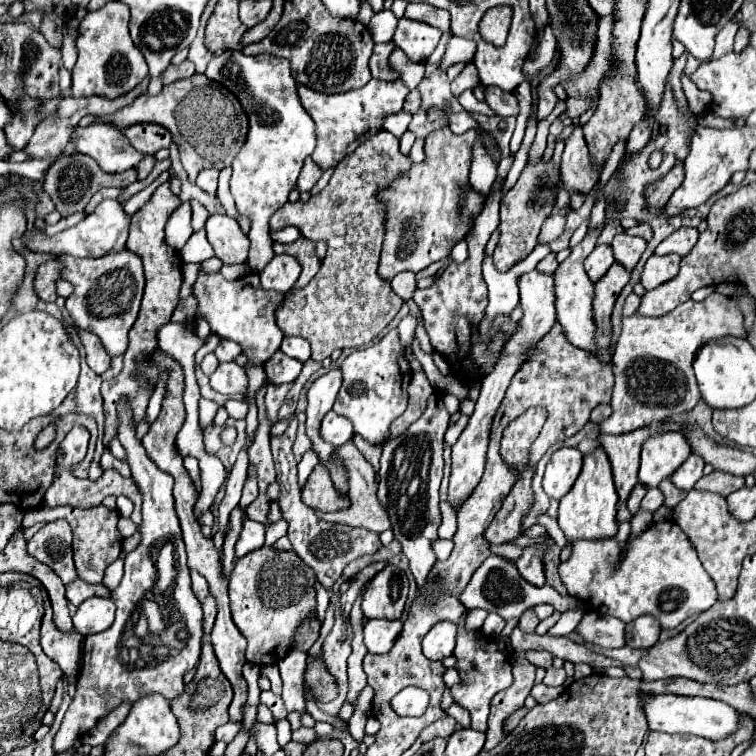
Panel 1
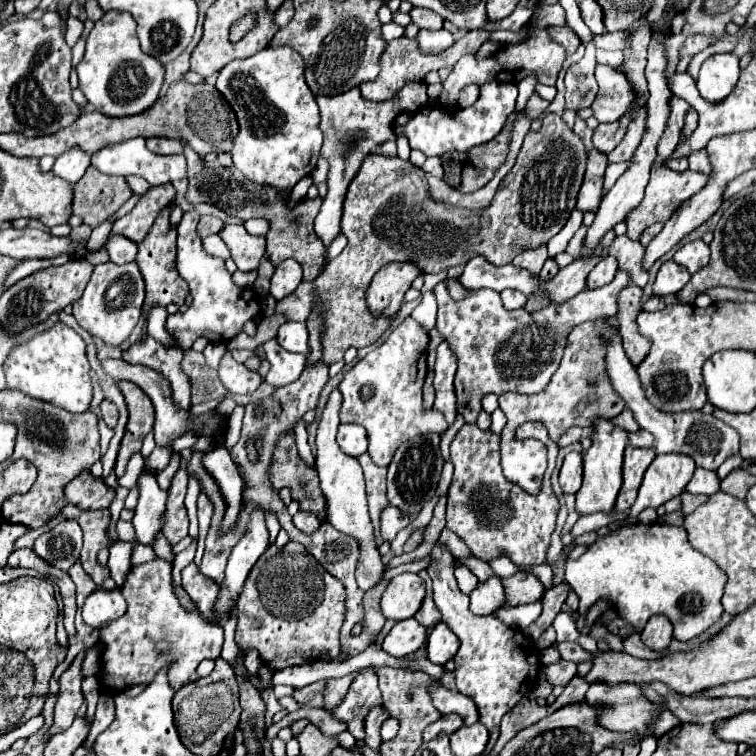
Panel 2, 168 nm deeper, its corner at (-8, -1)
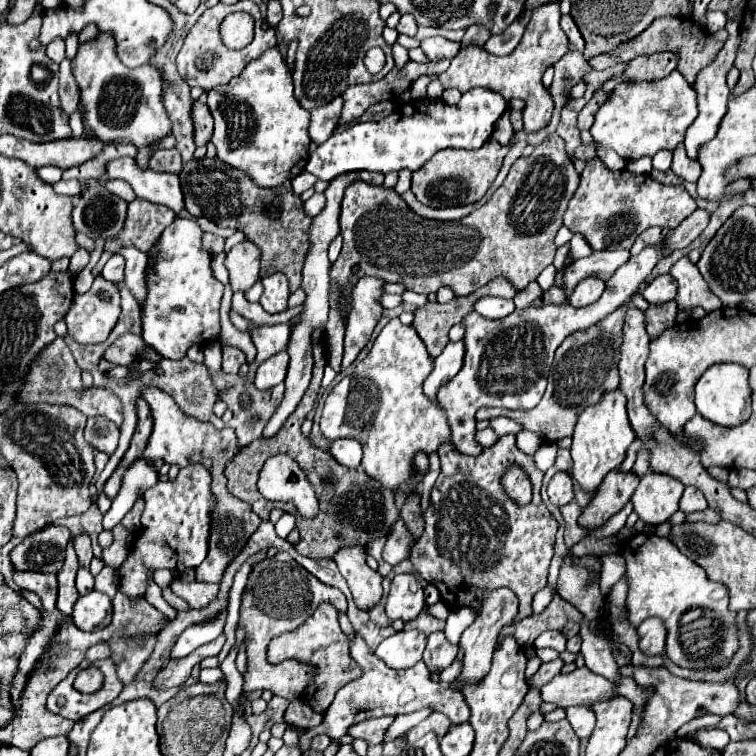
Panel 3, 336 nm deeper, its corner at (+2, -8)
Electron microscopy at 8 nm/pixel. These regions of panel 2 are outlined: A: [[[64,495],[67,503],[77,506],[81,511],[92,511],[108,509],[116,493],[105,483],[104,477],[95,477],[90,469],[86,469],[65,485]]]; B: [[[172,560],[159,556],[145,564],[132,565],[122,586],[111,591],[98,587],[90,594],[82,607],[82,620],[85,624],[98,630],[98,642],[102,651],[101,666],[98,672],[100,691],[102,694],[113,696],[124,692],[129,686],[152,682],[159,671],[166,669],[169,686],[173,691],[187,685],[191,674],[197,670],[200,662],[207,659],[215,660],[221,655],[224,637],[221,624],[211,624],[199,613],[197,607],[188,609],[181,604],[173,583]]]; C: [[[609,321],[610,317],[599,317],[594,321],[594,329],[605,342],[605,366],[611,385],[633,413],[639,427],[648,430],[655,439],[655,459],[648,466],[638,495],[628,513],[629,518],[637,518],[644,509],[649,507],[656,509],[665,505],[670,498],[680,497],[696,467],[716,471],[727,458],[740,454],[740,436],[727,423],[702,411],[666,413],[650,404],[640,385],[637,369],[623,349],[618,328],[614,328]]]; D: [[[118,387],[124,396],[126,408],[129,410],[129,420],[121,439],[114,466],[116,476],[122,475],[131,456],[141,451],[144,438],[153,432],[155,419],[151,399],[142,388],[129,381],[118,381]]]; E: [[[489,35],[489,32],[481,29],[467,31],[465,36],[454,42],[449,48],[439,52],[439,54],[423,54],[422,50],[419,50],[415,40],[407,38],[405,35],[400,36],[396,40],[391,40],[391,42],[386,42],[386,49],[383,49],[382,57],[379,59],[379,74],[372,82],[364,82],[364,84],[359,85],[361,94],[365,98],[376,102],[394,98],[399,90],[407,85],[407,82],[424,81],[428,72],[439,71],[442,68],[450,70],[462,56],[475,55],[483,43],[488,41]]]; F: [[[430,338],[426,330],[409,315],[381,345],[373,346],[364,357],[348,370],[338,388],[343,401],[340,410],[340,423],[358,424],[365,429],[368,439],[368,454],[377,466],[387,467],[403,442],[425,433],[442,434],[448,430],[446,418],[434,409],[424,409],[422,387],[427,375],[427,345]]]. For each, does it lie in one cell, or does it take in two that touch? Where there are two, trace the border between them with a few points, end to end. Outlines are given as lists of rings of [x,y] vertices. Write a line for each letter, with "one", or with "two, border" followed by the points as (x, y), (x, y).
A: one
B: two, border (120, 587), (120, 594), (125, 601), (125, 611), (98, 631)
C: two, border (656, 453), (679, 452), (689, 456), (696, 466)
D: one
E: one
F: one

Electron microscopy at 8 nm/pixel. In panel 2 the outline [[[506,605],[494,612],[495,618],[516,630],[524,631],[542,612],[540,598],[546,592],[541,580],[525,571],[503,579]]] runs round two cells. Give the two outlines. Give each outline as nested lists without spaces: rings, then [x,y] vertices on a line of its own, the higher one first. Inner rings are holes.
[[[523,570],[503,579],[503,587],[507,593],[506,607],[538,602],[546,592],[537,576]]]
[[[532,602],[529,604],[502,607],[494,612],[495,618],[501,620],[503,624],[516,630],[524,631],[529,624],[532,624],[542,612],[541,602]]]

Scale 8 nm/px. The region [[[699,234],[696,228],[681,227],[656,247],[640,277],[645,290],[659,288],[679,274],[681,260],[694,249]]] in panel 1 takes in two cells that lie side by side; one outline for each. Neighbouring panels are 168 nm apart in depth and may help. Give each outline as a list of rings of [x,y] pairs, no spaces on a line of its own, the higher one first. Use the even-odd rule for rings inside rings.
[[[681,227],[678,231],[675,231],[675,233],[665,238],[665,240],[656,247],[654,254],[660,256],[676,254],[683,258],[694,249],[699,234],[696,228]]]
[[[676,254],[666,256],[651,255],[645,262],[642,277],[640,277],[641,285],[645,287],[645,290],[649,291],[659,288],[667,281],[671,281],[679,274],[681,260],[682,257]]]

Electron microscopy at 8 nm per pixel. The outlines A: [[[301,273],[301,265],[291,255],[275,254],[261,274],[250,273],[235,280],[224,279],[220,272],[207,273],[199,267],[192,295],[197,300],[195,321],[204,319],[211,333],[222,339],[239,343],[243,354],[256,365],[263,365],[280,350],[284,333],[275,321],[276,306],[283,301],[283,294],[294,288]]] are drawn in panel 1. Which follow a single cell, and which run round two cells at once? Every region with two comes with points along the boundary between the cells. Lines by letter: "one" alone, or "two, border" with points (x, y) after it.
A: two, border (260, 274), (259, 282), (265, 289), (278, 291), (282, 294)

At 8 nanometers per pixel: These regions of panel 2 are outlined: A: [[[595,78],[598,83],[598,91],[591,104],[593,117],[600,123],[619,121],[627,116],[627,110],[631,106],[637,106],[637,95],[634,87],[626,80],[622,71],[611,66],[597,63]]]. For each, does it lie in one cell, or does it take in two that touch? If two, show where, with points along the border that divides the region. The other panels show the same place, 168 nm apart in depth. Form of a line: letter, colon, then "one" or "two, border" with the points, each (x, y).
A: one

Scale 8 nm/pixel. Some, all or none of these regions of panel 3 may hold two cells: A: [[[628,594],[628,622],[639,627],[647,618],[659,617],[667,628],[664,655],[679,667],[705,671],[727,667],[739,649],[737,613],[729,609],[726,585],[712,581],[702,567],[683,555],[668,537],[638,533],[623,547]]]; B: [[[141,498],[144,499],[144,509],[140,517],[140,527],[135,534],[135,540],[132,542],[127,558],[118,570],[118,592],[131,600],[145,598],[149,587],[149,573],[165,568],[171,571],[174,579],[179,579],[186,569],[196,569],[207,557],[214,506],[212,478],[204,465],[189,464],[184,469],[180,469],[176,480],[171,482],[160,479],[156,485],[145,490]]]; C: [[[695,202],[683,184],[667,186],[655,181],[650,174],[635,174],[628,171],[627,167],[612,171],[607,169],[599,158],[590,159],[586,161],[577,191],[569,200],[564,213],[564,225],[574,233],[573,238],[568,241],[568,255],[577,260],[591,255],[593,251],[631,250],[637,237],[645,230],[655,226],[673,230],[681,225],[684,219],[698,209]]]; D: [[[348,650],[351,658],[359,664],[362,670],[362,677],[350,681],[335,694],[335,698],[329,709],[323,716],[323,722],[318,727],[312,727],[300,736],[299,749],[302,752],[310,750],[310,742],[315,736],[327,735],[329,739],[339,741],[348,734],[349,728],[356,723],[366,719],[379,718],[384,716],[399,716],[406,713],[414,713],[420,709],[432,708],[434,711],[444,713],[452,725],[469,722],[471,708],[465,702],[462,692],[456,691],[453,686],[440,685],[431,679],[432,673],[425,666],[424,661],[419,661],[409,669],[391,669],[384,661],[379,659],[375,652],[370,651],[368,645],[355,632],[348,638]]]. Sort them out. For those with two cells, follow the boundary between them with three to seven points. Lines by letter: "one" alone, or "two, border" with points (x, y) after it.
A: one
B: one
C: two, border (574, 234), (578, 232), (594, 250)
D: one

